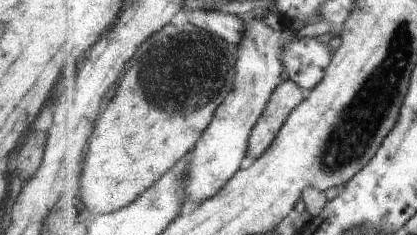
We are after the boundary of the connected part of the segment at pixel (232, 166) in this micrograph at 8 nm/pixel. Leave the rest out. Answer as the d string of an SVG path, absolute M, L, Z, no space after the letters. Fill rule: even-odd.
M262 19L245 21L247 33L239 47L237 81L233 93L226 98L214 118L213 125L205 131L192 151L193 164L189 172L187 200L202 203L214 197L237 173L249 163L250 138L262 115L265 114L274 92L284 81L283 55L288 39L286 30L274 30Z

